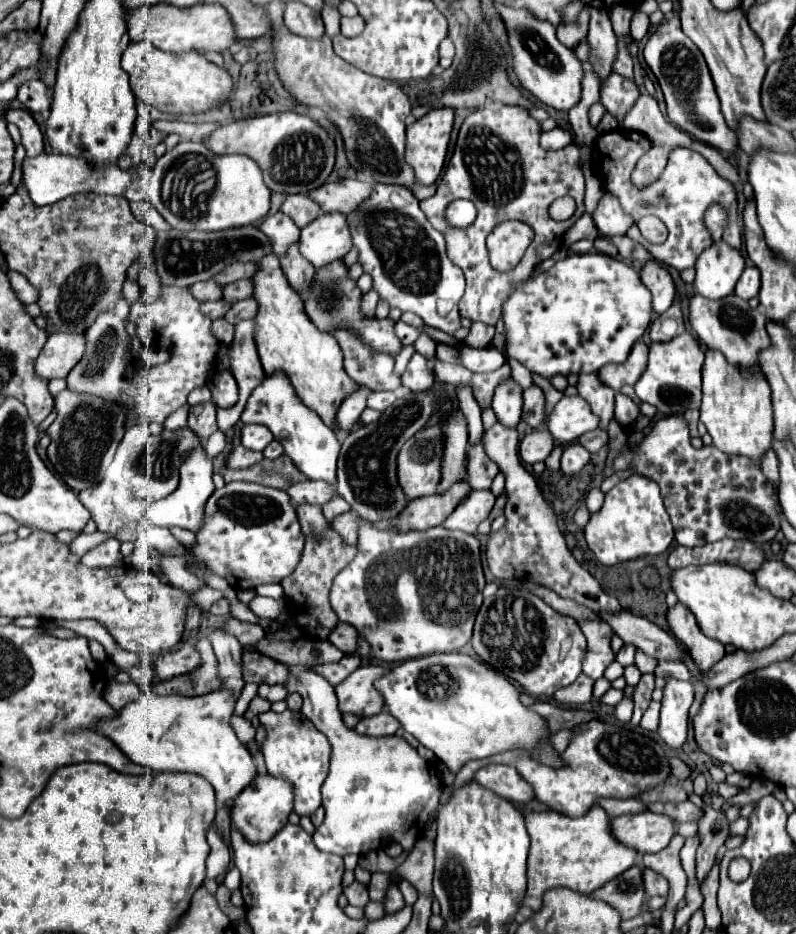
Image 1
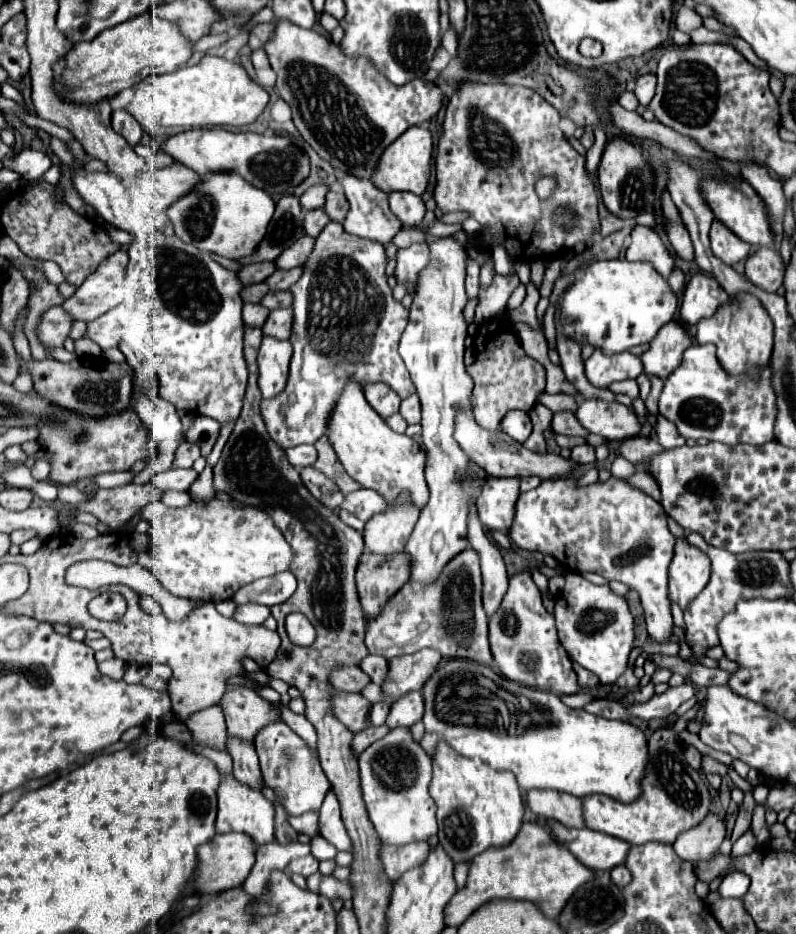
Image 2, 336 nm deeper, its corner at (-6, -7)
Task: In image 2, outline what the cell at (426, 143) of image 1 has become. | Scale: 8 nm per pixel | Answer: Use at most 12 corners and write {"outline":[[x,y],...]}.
{"outline":[[414,126],[382,152],[372,182],[422,196],[430,130]]}

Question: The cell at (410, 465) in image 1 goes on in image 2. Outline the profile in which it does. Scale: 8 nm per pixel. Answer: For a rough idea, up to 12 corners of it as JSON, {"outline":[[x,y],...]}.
{"outline":[[404,498],[368,520],[366,552],[402,552],[420,510]]}

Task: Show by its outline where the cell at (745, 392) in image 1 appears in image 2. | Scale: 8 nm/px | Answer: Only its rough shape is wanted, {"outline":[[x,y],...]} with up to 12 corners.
{"outline":[[754,296],[696,324],[728,374],[766,366],[774,324]]}

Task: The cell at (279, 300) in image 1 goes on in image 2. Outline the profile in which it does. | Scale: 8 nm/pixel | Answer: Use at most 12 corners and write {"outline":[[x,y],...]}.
{"outline":[[348,384],[328,430],[340,462],[388,504],[430,498],[426,452]]}

